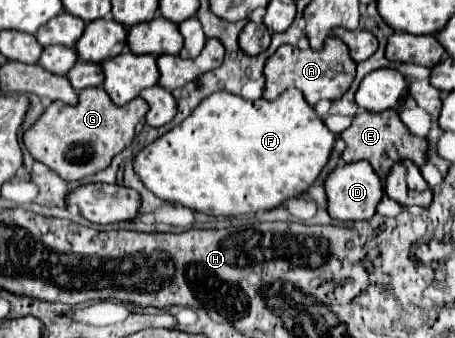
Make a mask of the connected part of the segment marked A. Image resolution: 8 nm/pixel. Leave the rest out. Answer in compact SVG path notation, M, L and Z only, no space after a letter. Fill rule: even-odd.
M330 36L322 50L312 48L298 50L296 46L280 46L268 58L264 66L264 76L266 76L266 92L264 92L266 100L276 100L284 90L298 88L306 96L306 102L316 106L320 100L338 100L344 96L344 92L356 78L356 62L350 58L348 46L340 38ZM338 64L342 66L342 72L334 70L334 66Z

